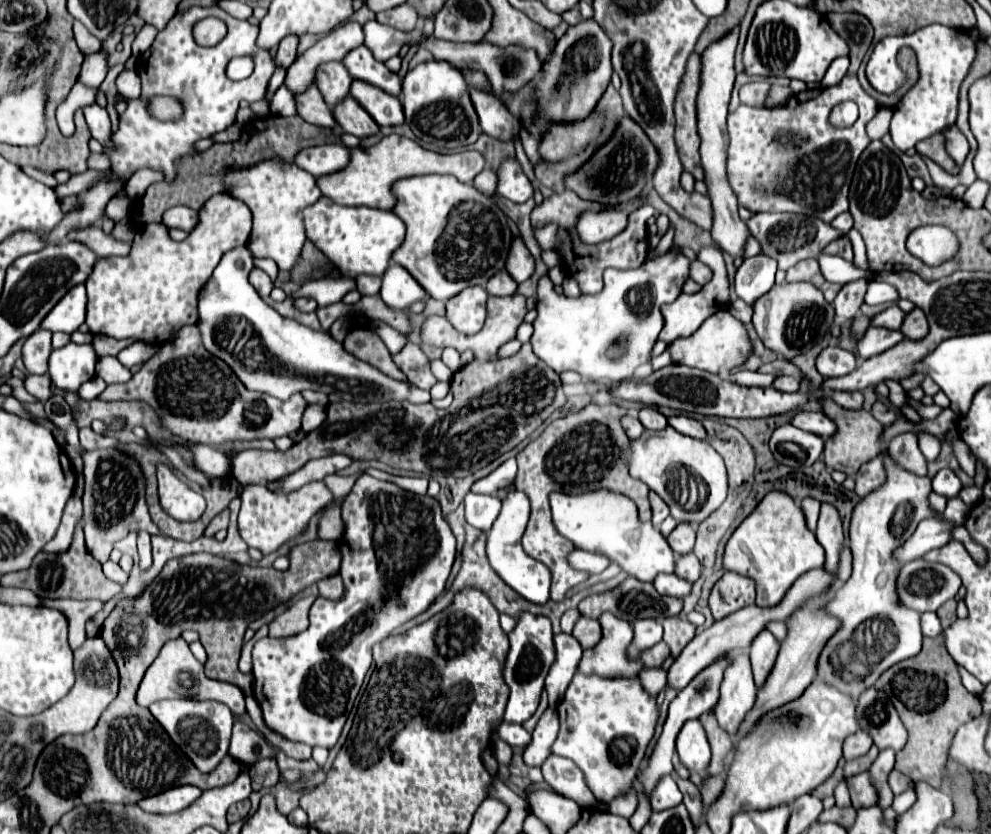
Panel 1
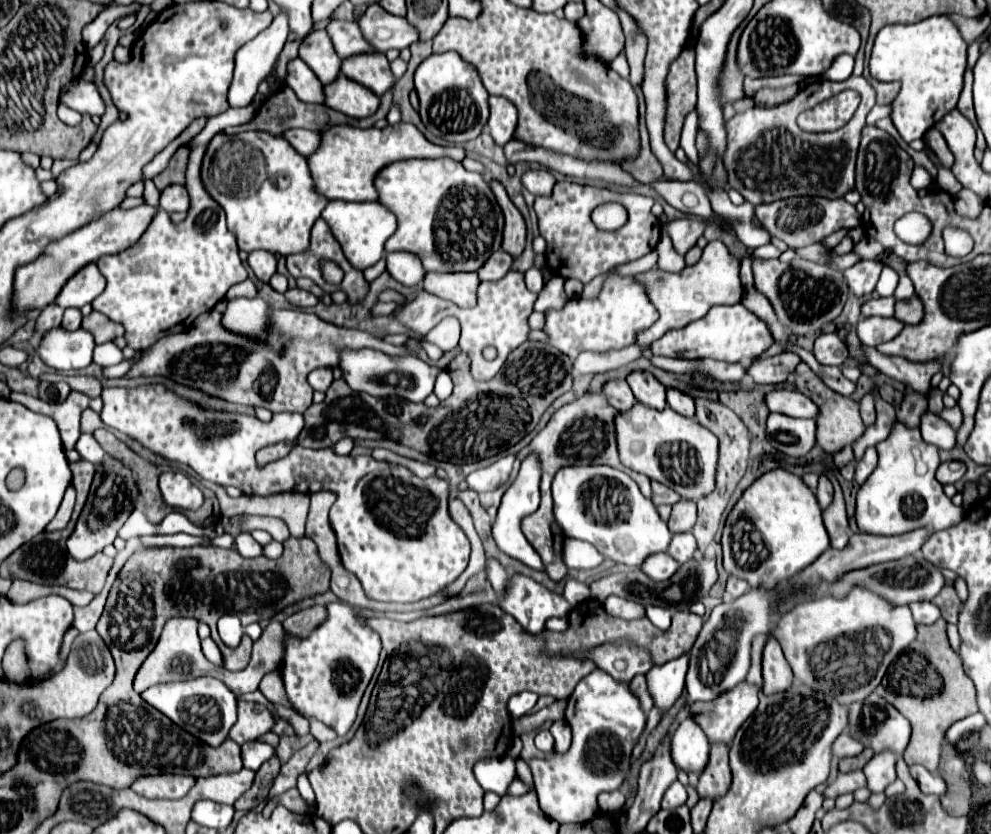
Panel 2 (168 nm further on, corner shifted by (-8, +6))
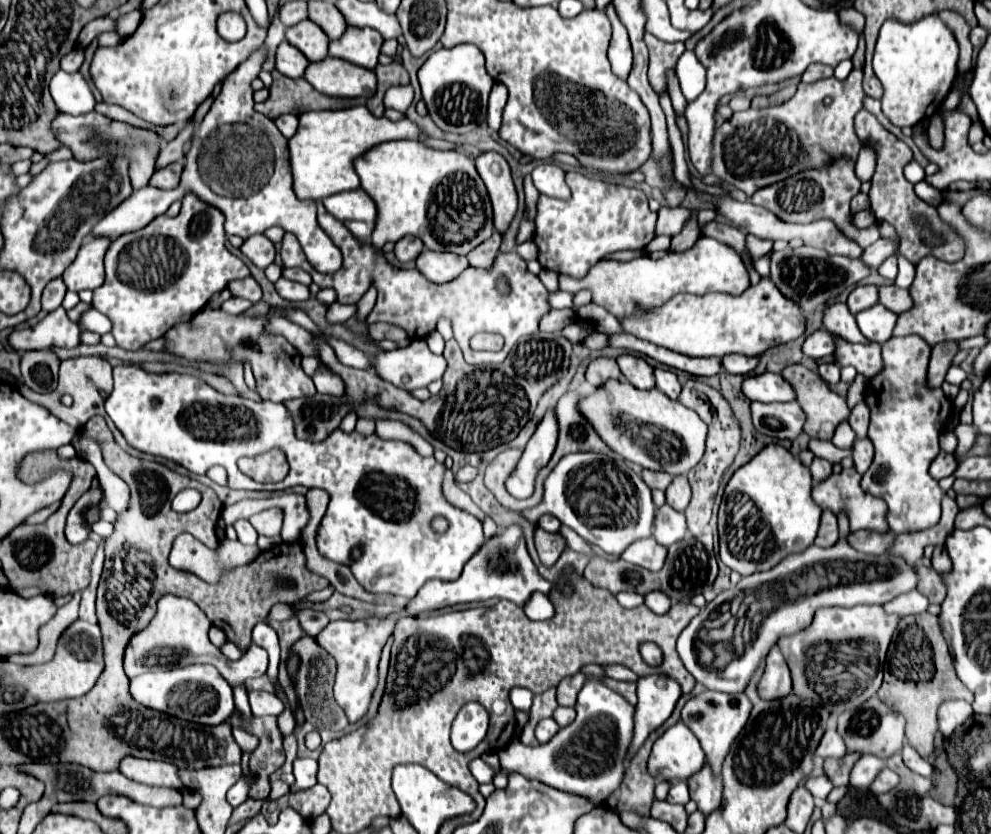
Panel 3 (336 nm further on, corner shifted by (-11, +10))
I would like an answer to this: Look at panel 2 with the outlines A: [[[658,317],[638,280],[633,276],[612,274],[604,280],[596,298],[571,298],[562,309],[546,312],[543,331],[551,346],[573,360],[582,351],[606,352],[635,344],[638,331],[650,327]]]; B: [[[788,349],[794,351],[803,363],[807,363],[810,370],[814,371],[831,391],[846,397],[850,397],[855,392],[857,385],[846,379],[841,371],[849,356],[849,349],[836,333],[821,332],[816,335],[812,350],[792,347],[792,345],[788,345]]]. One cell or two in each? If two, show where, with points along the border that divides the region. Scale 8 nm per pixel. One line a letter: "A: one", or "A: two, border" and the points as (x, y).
A: one
B: two, border (811, 350), (813, 356), (822, 364), (835, 364), (841, 367)

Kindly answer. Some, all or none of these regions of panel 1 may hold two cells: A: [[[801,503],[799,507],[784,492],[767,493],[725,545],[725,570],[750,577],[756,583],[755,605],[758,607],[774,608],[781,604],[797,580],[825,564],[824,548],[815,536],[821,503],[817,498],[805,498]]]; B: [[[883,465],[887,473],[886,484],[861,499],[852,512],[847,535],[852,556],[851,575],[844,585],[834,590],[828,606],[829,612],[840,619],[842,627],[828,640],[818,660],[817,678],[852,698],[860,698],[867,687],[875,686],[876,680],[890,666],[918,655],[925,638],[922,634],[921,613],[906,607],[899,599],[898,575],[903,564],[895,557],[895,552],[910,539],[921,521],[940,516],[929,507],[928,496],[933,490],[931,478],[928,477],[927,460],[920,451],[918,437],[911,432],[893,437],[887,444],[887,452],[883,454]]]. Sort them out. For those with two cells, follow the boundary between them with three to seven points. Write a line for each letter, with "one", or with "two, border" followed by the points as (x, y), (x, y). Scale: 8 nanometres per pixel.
A: two, border (800, 507), (805, 525), (814, 532)
B: two, border (887, 453), (899, 467), (913, 474), (927, 476)

